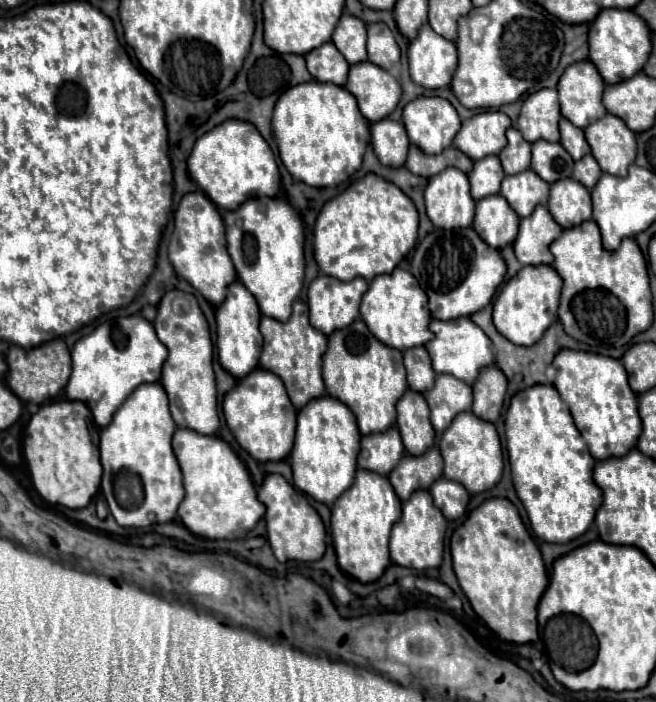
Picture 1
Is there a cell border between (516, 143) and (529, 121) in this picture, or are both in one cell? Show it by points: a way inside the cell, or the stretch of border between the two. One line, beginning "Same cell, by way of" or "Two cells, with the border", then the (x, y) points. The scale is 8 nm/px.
Two cells, with the border (516, 124), (518, 130), (520, 130), (520, 132), (522, 132), (522, 134), (524, 135), (524, 138), (531, 143)

